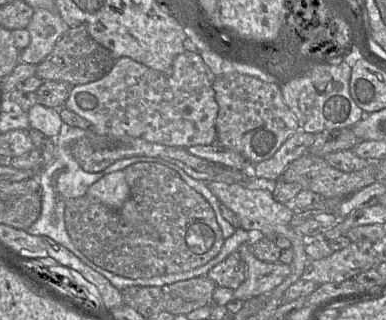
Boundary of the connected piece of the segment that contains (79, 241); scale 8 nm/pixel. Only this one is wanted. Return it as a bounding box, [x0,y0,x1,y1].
[66,162,225,279]

